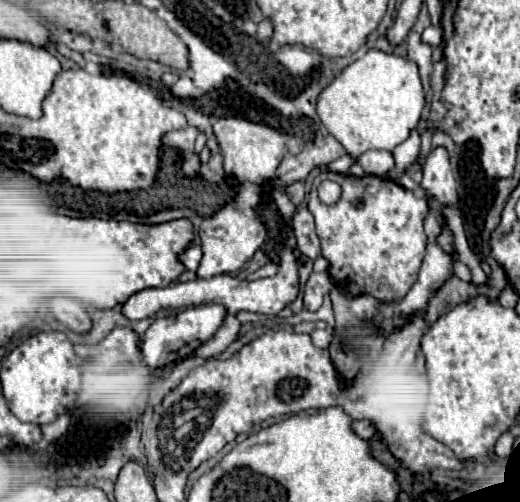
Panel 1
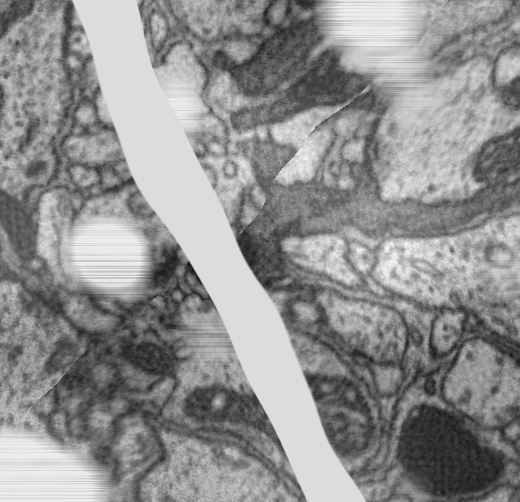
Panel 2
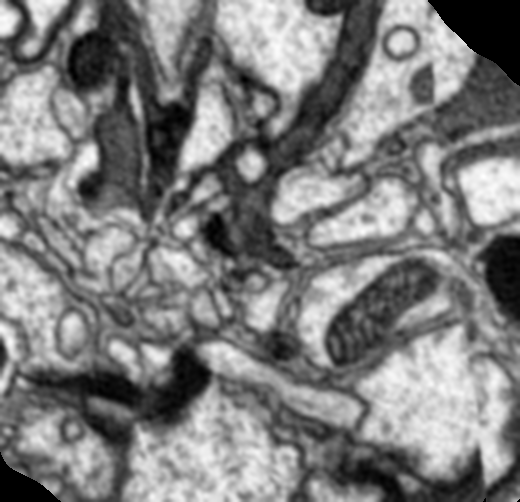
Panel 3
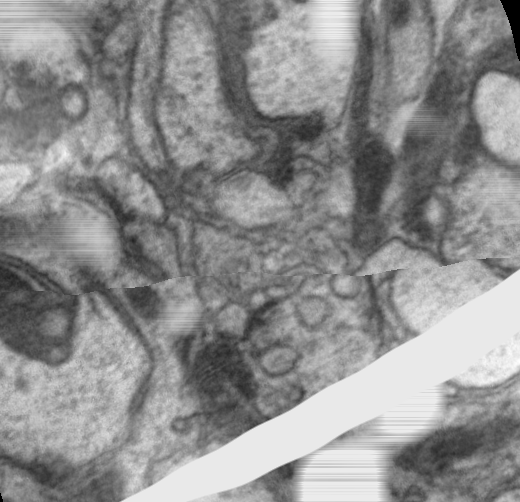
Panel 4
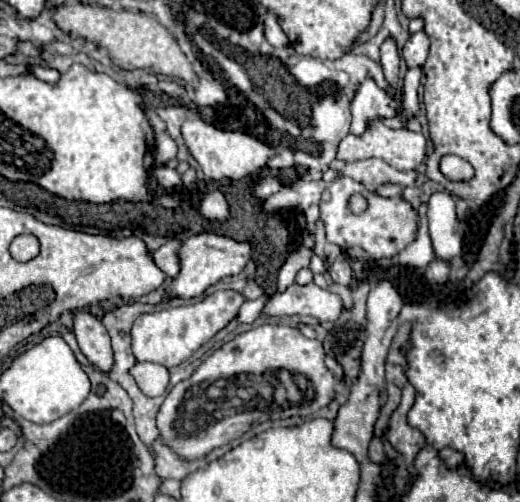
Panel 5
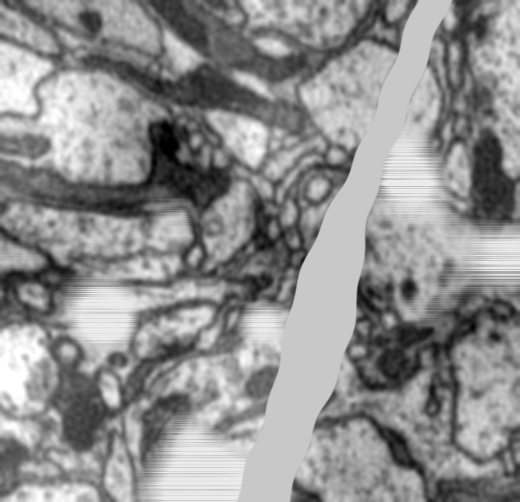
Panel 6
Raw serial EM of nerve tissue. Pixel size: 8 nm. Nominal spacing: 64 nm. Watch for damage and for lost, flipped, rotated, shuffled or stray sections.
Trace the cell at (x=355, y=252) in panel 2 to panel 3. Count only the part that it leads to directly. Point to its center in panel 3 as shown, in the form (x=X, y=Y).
(x=332, y=152)

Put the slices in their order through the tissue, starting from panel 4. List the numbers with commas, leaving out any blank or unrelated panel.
4, 6, 1, 2, 5, 3

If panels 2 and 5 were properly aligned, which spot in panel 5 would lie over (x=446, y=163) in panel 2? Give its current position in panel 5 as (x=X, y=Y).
(x=80, y=158)

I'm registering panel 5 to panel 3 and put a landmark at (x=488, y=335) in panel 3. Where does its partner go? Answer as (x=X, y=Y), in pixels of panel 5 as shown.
(x=166, y=468)

